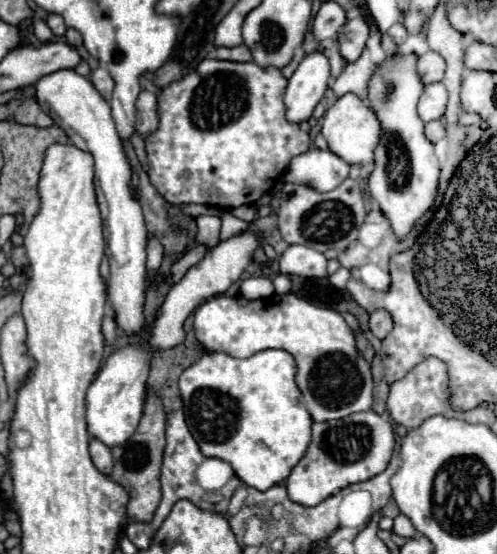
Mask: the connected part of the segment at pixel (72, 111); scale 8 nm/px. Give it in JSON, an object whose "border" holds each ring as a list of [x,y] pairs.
{"border":[[[60,69],[40,79],[36,85],[36,99],[44,113],[48,113],[58,127],[66,131],[74,147],[94,157],[94,189],[104,221],[106,257],[110,261],[108,295],[116,311],[116,323],[120,329],[136,333],[144,327],[144,275],[146,275],[146,227],[140,203],[130,191],[130,163],[116,133],[116,123],[110,113],[110,105],[96,91],[96,87],[74,69]]]}

